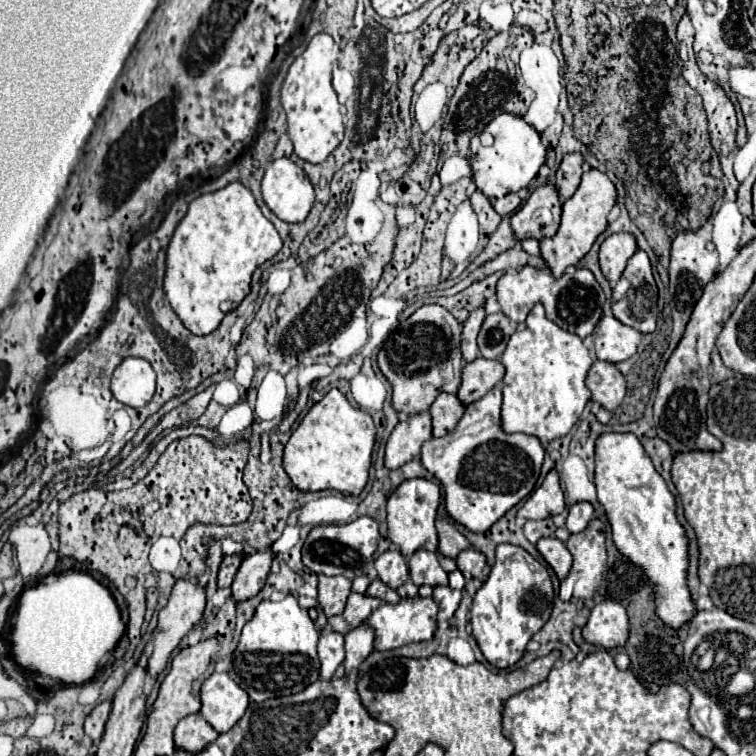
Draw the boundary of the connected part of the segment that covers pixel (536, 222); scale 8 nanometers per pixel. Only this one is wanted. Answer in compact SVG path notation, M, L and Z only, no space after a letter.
M550 184L540 186L530 194L528 202L512 214L510 222L514 236L518 240L524 238L542 240L546 236L554 236L560 226L560 214L562 204L556 194L556 188Z

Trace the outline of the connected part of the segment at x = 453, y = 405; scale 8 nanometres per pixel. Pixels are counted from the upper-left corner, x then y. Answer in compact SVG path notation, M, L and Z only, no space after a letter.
M440 392L434 404L430 406L430 416L432 416L432 434L434 436L446 436L452 432L458 424L458 420L464 414L462 402L454 394Z

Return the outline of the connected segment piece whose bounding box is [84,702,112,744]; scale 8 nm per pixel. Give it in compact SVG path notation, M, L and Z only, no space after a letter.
M102 702L102 704L98 704L90 714L88 714L88 718L86 718L86 722L84 722L84 732L86 732L86 736L90 736L92 740L94 740L94 744L102 738L102 734L104 734L104 724L106 724L106 720L108 720L108 714L110 714L110 702Z

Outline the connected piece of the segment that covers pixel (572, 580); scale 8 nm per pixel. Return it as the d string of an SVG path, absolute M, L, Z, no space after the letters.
M594 518L586 530L572 534L566 542L574 564L563 584L574 584L574 600L592 598L606 572L606 528Z

